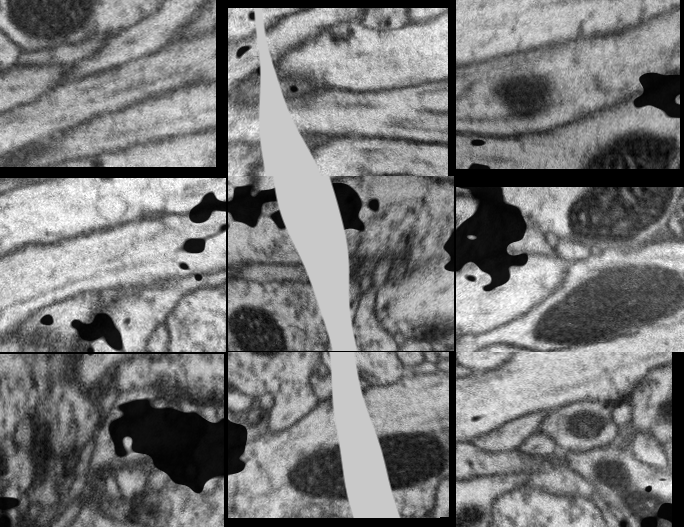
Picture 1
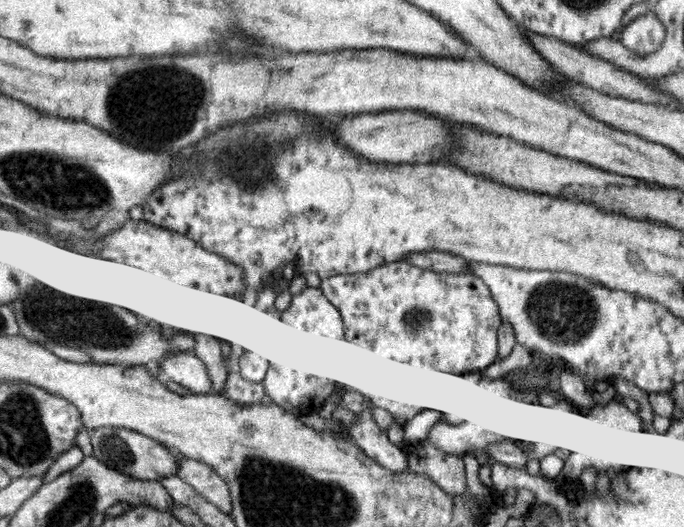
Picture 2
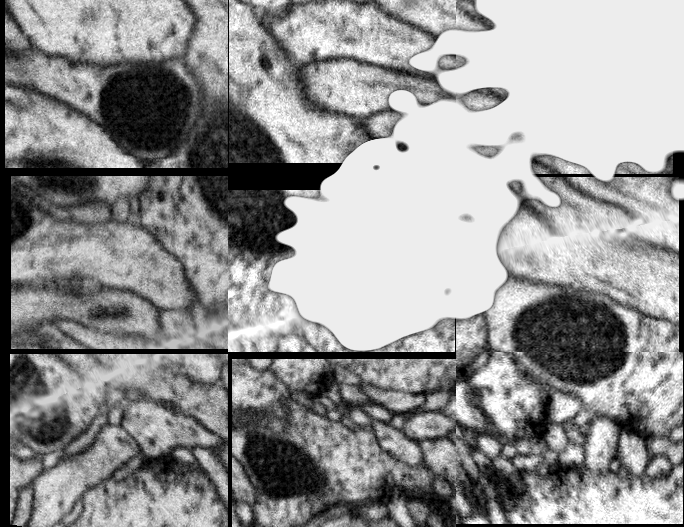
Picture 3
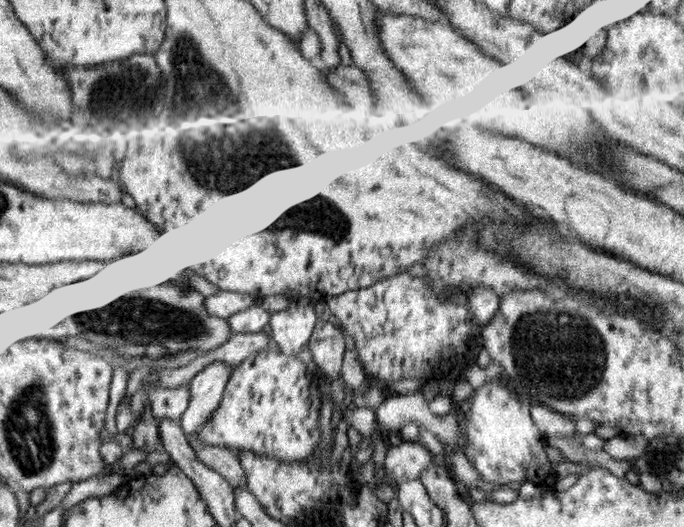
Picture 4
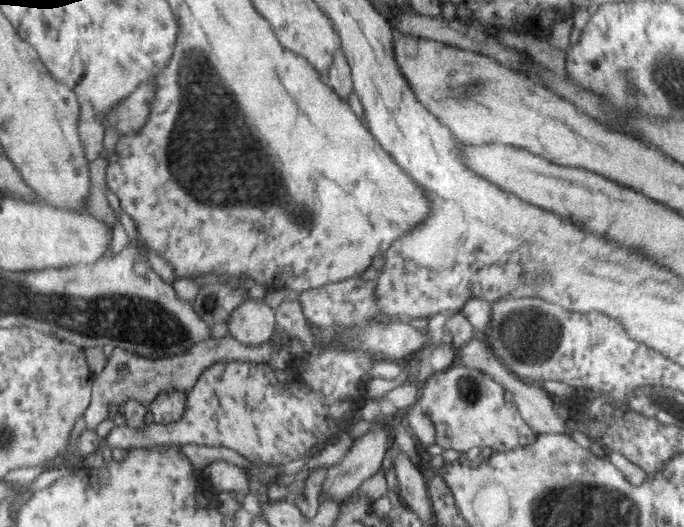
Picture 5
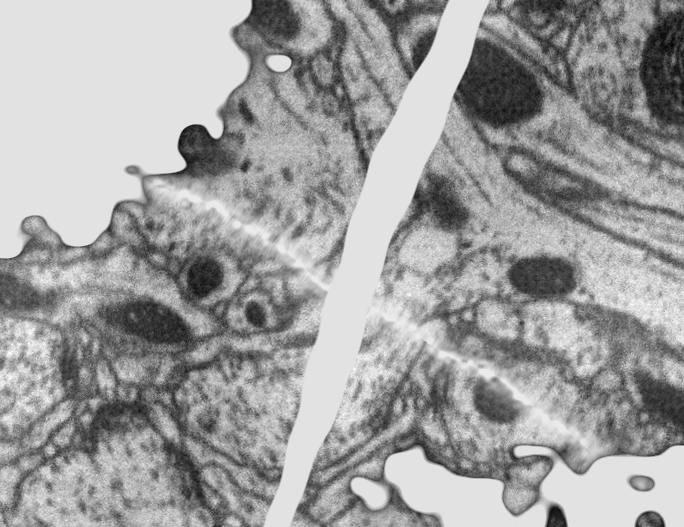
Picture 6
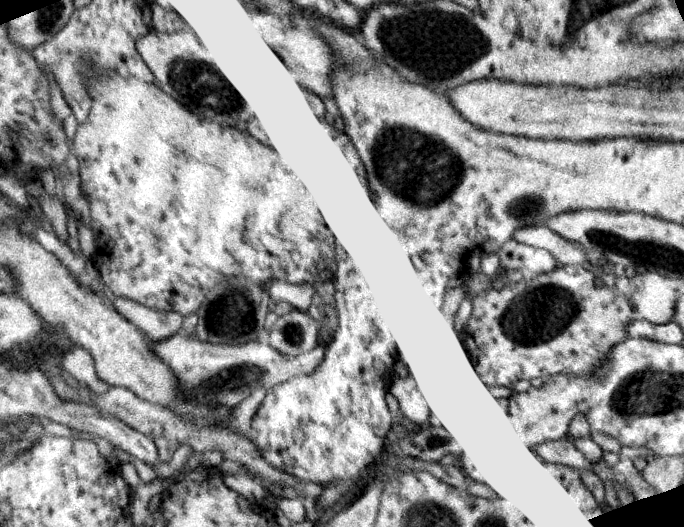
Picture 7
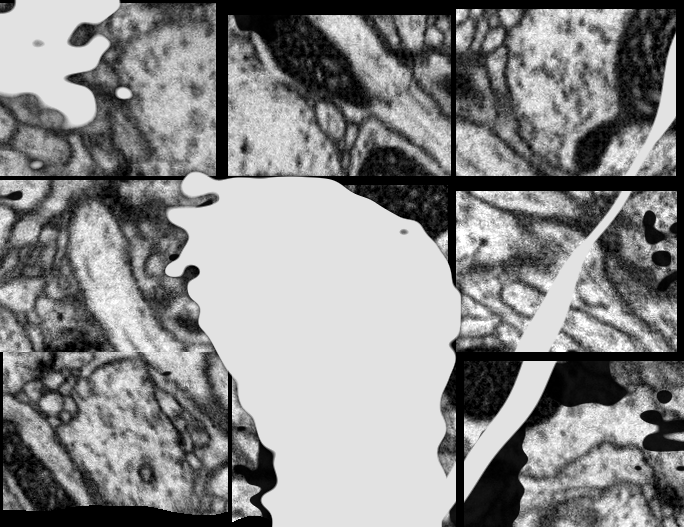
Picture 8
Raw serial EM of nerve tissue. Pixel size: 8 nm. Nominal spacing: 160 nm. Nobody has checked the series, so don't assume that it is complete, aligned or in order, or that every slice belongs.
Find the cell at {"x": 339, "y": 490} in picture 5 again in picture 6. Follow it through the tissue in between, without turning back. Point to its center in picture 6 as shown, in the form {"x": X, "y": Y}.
{"x": 333, "y": 498}

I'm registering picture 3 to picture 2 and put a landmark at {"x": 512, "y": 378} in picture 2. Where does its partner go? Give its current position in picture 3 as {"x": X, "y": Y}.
{"x": 513, "y": 400}

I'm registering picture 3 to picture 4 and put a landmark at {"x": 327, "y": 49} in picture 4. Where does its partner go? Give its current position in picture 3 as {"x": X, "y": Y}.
{"x": 320, "y": 47}

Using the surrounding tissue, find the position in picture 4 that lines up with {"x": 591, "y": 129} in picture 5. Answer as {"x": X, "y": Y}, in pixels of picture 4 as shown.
{"x": 605, "y": 130}

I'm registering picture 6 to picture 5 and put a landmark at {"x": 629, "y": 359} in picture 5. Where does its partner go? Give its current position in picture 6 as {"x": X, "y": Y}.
{"x": 657, "y": 359}

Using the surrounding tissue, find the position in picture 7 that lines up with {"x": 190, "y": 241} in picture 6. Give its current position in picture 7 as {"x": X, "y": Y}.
{"x": 202, "y": 303}

